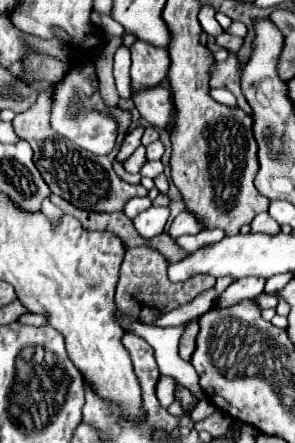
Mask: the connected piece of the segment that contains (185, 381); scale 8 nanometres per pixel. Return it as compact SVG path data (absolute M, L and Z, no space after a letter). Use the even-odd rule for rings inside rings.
M131 321L127 325L127 333L143 337L155 349L155 359L157 359L161 375L173 377L183 387L187 387L195 397L199 397L199 401L203 401L207 397L201 391L197 371L193 369L191 363L185 363L183 359L179 359L179 353L177 353L177 345L179 345L179 339L181 339L185 327L187 325L161 329L161 327L155 327L155 325Z

